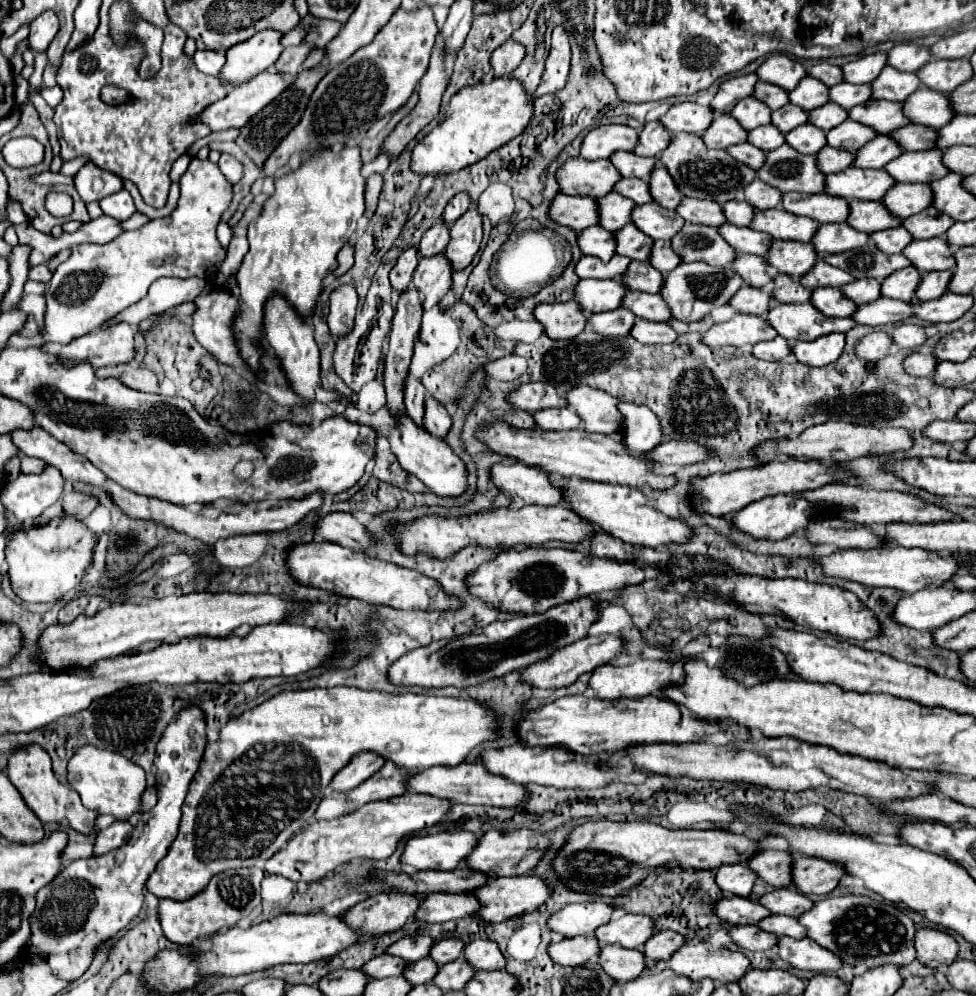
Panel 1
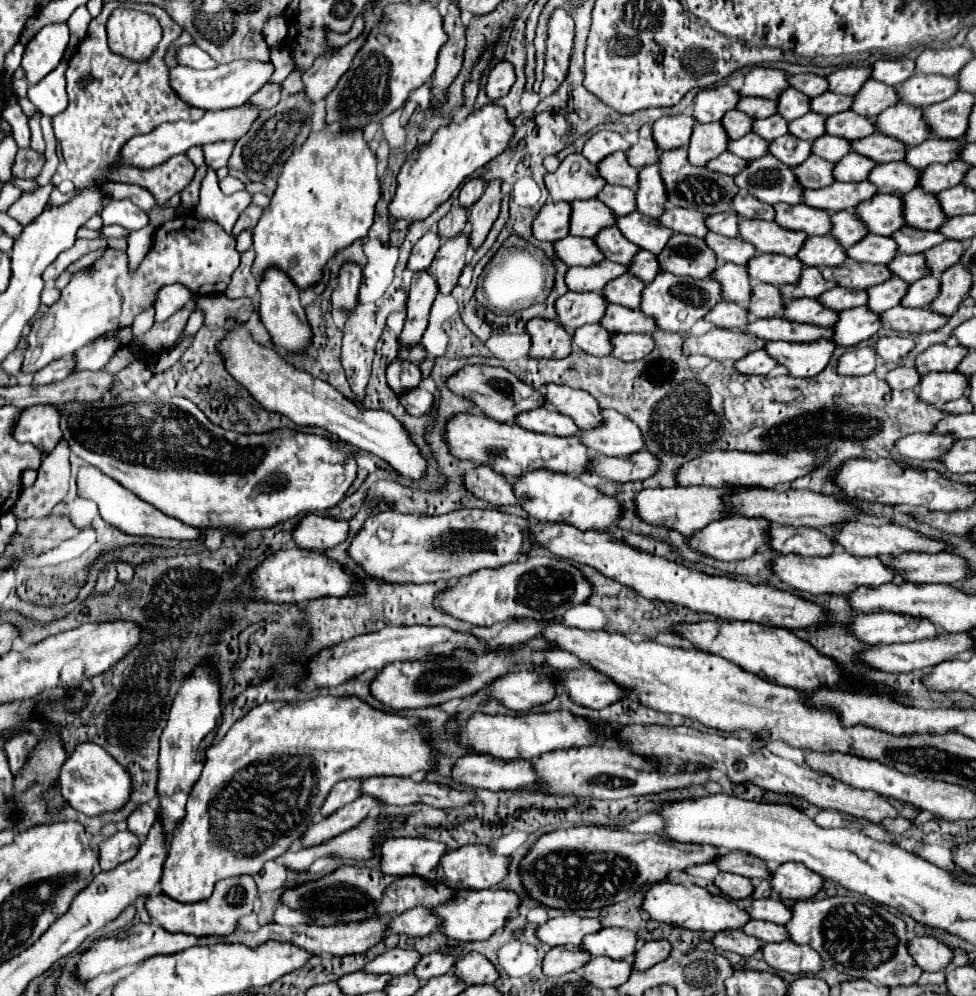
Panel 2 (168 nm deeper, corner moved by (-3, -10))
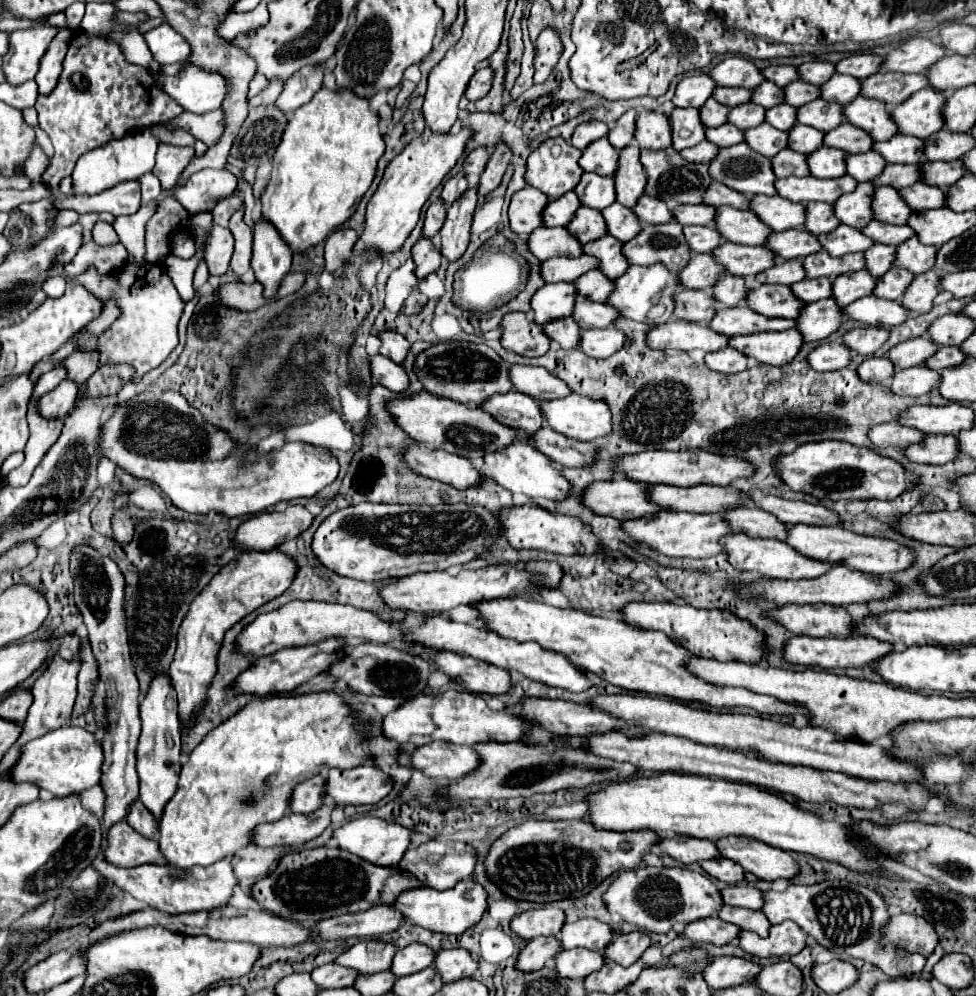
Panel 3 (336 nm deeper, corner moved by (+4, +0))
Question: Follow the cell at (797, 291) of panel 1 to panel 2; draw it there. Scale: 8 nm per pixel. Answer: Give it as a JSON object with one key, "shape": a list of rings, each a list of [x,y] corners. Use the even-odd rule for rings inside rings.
{"shape":[[[751,282],[751,302],[747,306],[751,318],[775,318],[783,312],[779,288],[763,282]]]}

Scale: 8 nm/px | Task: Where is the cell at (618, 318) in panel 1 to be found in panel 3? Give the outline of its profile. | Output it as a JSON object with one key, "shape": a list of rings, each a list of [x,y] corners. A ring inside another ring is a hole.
{"shape":[[[568,318],[568,320],[554,320],[554,322],[548,322],[544,324],[544,332],[560,342],[560,346],[564,350],[570,350],[570,348],[578,348],[580,346],[580,336],[582,336],[582,330],[580,326],[576,324],[576,320]]]}

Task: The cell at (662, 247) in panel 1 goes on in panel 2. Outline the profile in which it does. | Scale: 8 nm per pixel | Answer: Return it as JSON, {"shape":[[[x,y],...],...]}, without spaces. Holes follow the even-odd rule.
{"shape":[[[639,250],[639,254],[635,254],[635,258],[631,260],[631,266],[627,266],[627,272],[643,280],[643,284],[649,284],[661,272],[661,268],[655,254],[647,250]]]}

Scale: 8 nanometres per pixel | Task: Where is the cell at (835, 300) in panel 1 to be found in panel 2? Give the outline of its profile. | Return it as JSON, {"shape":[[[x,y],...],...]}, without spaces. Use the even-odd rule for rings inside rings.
{"shape":[[[799,298],[799,300],[787,300],[783,304],[783,318],[799,324],[815,324],[829,328],[837,322],[837,312],[821,306],[817,300]]]}

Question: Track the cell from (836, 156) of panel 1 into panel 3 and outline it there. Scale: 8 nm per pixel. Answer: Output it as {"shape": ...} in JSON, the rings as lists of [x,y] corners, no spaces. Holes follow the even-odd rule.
{"shape":[[[786,148],[784,152],[778,152],[776,158],[772,158],[772,168],[778,178],[788,178],[788,176],[808,176],[808,156],[794,152],[792,148]]]}

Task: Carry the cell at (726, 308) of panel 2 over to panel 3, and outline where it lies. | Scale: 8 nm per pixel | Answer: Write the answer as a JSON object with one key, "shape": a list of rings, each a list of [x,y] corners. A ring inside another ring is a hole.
{"shape":[[[680,290],[676,296],[676,312],[674,316],[680,320],[696,322],[708,326],[718,310],[718,302],[710,292],[704,290]]]}

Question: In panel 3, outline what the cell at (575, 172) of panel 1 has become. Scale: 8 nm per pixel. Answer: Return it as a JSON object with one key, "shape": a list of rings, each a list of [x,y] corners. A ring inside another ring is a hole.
{"shape":[[[550,138],[546,142],[542,142],[528,158],[528,170],[526,170],[526,182],[538,190],[542,190],[548,198],[560,198],[562,194],[566,194],[568,190],[574,190],[576,184],[580,182],[584,170],[580,168],[578,160],[580,160],[582,152],[578,148],[574,148],[570,142],[562,140],[562,138]]]}

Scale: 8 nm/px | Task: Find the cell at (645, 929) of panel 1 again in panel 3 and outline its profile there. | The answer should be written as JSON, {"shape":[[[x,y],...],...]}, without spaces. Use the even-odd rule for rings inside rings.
{"shape":[[[582,918],[570,924],[564,924],[562,934],[562,948],[592,948],[592,950],[604,950],[612,942],[612,926],[604,924],[596,918]]]}

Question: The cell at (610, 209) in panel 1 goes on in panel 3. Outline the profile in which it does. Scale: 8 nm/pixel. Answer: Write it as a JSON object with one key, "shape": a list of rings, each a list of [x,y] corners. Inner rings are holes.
{"shape":[[[566,192],[564,196],[550,200],[548,208],[544,208],[544,224],[548,228],[552,226],[566,226],[572,222],[576,210],[582,206],[580,198],[576,196],[576,192]]]}

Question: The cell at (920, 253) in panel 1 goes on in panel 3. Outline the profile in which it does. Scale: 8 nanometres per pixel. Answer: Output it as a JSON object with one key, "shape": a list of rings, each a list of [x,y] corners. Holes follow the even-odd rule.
{"shape":[[[874,244],[872,248],[868,248],[868,252],[864,252],[864,256],[868,260],[868,270],[872,272],[872,276],[880,278],[894,266],[896,248],[886,244]]]}

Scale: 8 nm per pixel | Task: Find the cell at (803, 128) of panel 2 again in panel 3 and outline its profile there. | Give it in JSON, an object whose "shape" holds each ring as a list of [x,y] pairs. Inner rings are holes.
{"shape":[[[780,104],[776,108],[770,108],[766,122],[778,130],[790,130],[796,124],[796,108],[792,108],[790,104]]]}

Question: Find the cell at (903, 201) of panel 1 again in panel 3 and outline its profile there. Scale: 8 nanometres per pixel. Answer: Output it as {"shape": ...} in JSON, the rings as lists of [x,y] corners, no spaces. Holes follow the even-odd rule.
{"shape":[[[870,182],[858,184],[852,194],[844,194],[834,204],[834,214],[842,224],[864,228],[874,220],[872,200],[874,200],[876,186]]]}

